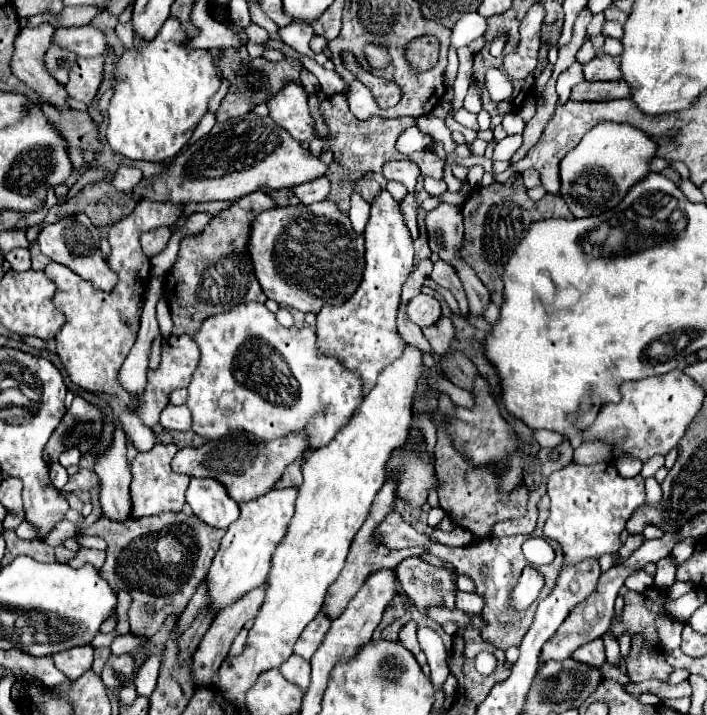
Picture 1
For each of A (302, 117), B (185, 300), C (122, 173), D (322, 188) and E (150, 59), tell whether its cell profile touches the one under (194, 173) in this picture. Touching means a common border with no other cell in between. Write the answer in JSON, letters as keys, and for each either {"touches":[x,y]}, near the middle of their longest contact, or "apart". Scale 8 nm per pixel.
{"A":{"touches":[283,128]},"B":{"touches":[249,193]},"C":{"touches":[137,185]},"D":{"touches":[306,180]},"E":{"touches":[178,154]}}

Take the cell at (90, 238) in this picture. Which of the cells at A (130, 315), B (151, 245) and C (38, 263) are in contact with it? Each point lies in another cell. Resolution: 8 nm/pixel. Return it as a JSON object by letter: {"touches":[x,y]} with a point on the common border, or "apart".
{"A":{"touches":[86,280]},"B":"apart","C":{"touches":[42,252]}}

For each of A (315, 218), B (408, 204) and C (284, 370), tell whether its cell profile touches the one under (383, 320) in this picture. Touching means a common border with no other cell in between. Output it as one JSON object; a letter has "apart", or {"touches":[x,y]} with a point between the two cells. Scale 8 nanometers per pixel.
{"A":{"touches":[359,281]},"B":{"touches":[404,221]},"C":{"touches":[339,360]}}

